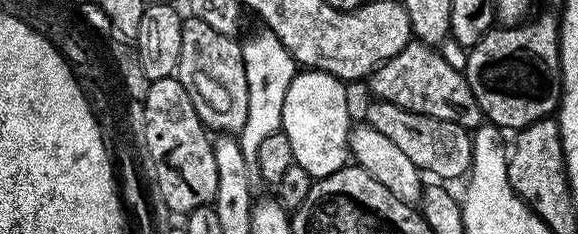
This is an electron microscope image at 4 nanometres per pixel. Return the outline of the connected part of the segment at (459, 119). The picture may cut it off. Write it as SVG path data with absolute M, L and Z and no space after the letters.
M412 41L396 53L396 57L385 60L380 68L382 75L382 92L380 98L392 105L400 105L400 109L408 109L412 113L420 113L428 117L436 117L440 121L452 121L452 125L460 125L467 129L475 129L484 123L484 116L472 89L468 85L465 74L458 71L438 51L433 51L426 43Z

